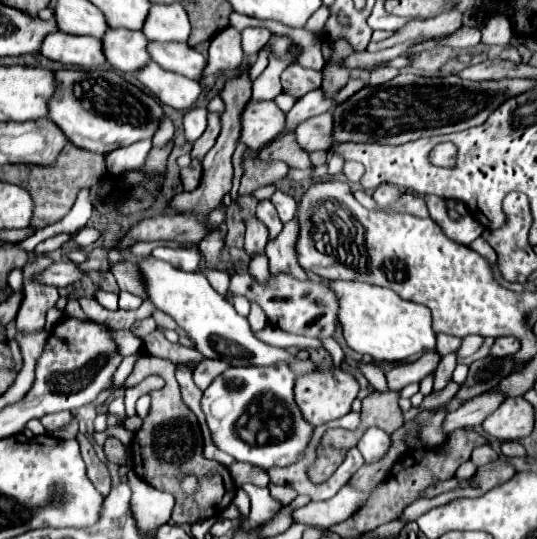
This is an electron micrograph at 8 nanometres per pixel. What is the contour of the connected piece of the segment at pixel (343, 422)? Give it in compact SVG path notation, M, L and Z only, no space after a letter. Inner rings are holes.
M348 412L344 418L338 418L338 420L330 422L330 428L332 426L346 426L348 430L356 430L358 424L360 424L360 416L356 412Z

